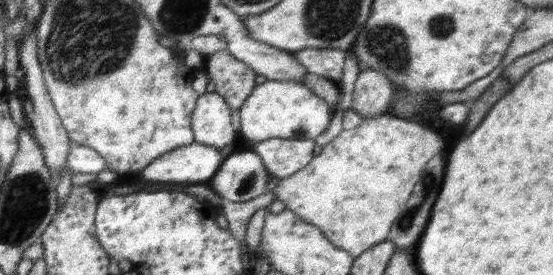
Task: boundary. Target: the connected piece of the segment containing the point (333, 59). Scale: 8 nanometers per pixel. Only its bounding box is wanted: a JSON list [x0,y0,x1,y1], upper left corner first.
[292,48,346,84]

